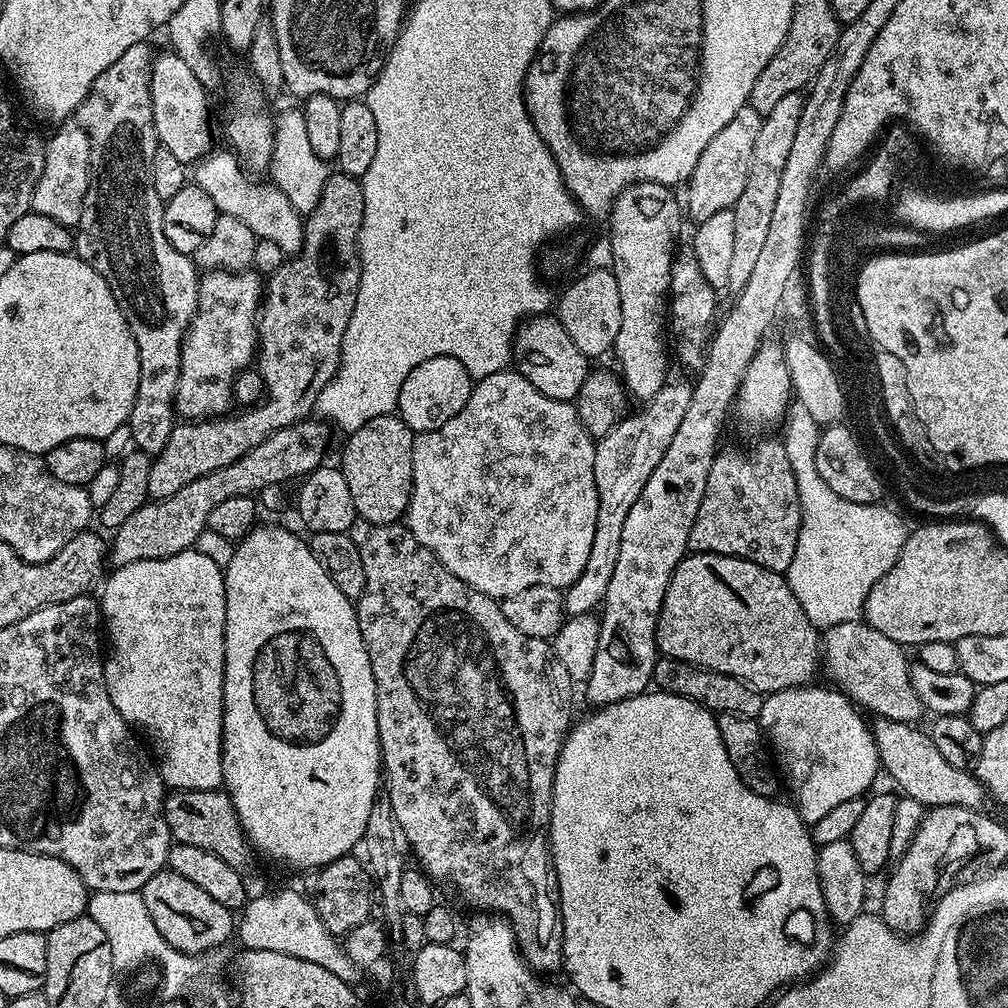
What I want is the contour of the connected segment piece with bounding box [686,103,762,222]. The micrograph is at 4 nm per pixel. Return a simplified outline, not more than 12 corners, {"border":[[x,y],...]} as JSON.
{"border":[[747,103],[686,181],[692,222],[736,207],[762,113]]}

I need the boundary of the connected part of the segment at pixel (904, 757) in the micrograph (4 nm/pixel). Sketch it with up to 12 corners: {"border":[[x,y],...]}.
{"border":[[870,724],[880,767],[931,810],[985,807],[982,782],[916,724]]}

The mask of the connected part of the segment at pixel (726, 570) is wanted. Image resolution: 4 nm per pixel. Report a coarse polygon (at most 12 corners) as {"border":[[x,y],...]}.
{"border":[[685,555],[656,647],[761,694],[802,688],[822,636],[787,579]]}

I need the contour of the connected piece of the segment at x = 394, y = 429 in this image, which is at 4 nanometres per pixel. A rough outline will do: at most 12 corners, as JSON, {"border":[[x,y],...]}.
{"border":[[399,415],[347,437],[356,515],[395,524],[412,497],[414,433]]}

